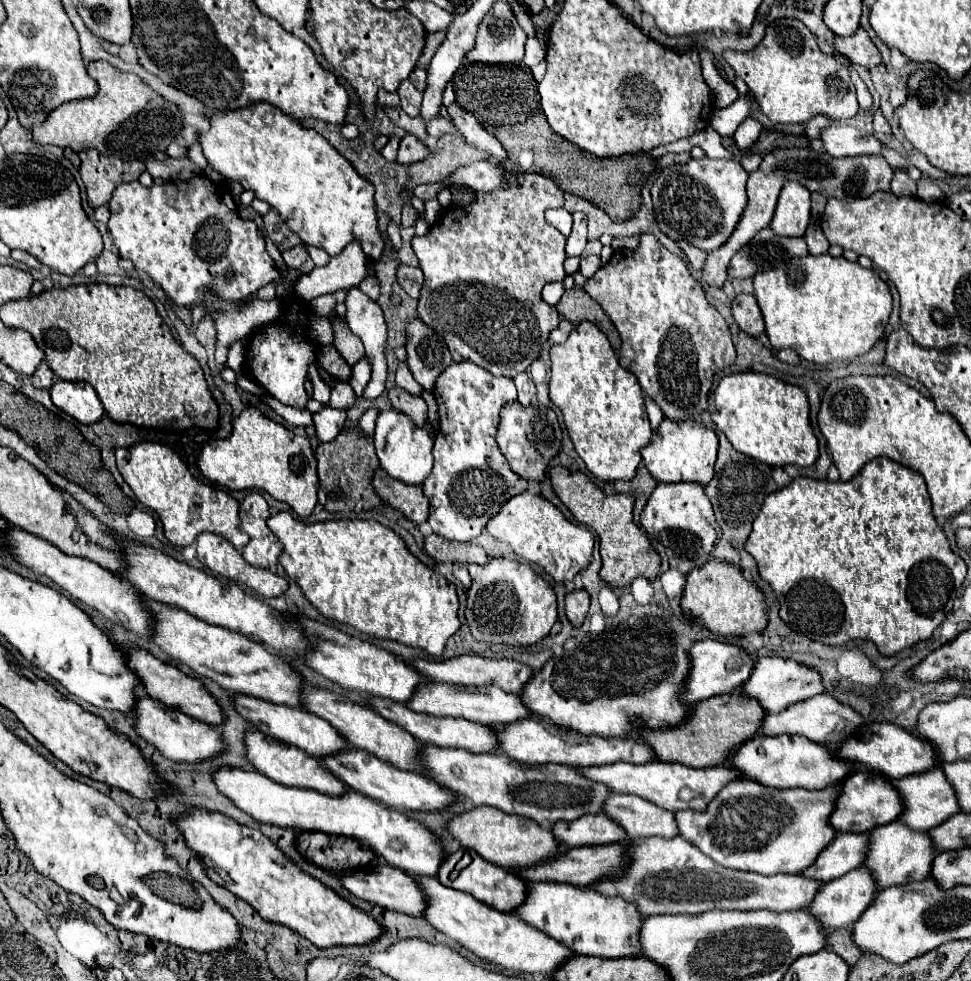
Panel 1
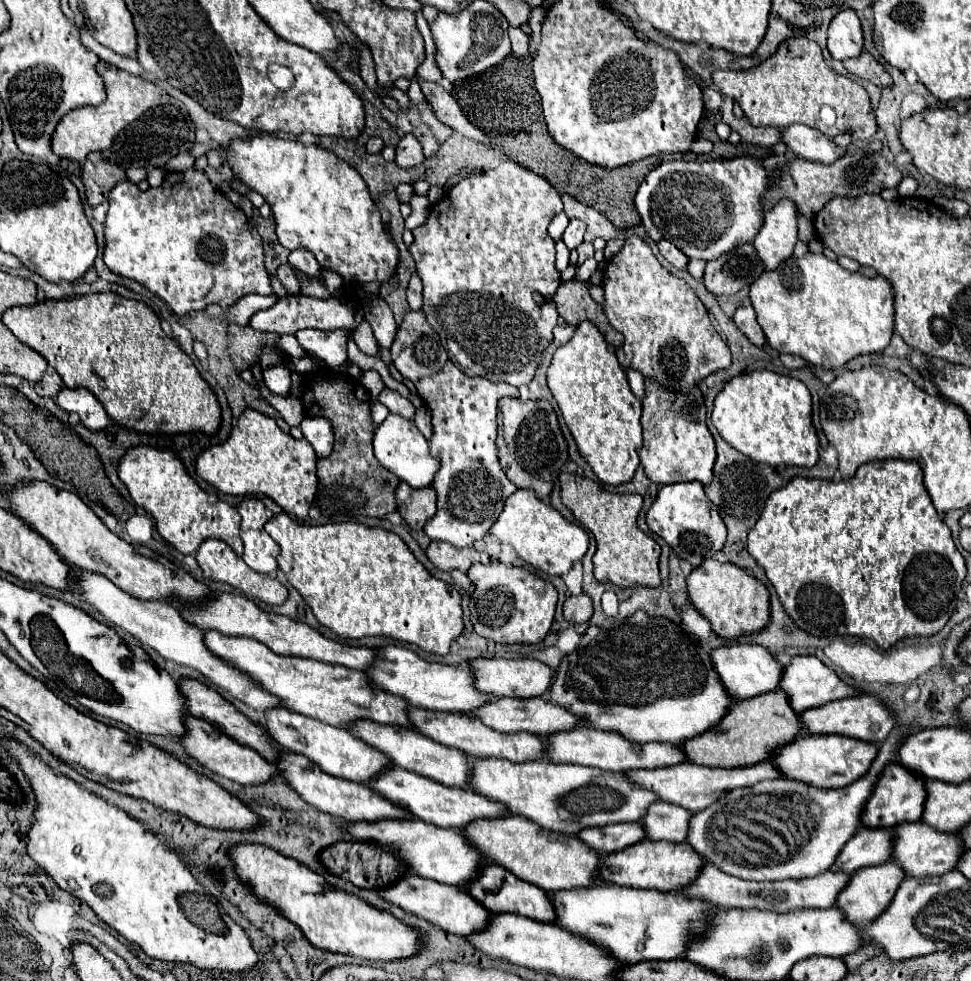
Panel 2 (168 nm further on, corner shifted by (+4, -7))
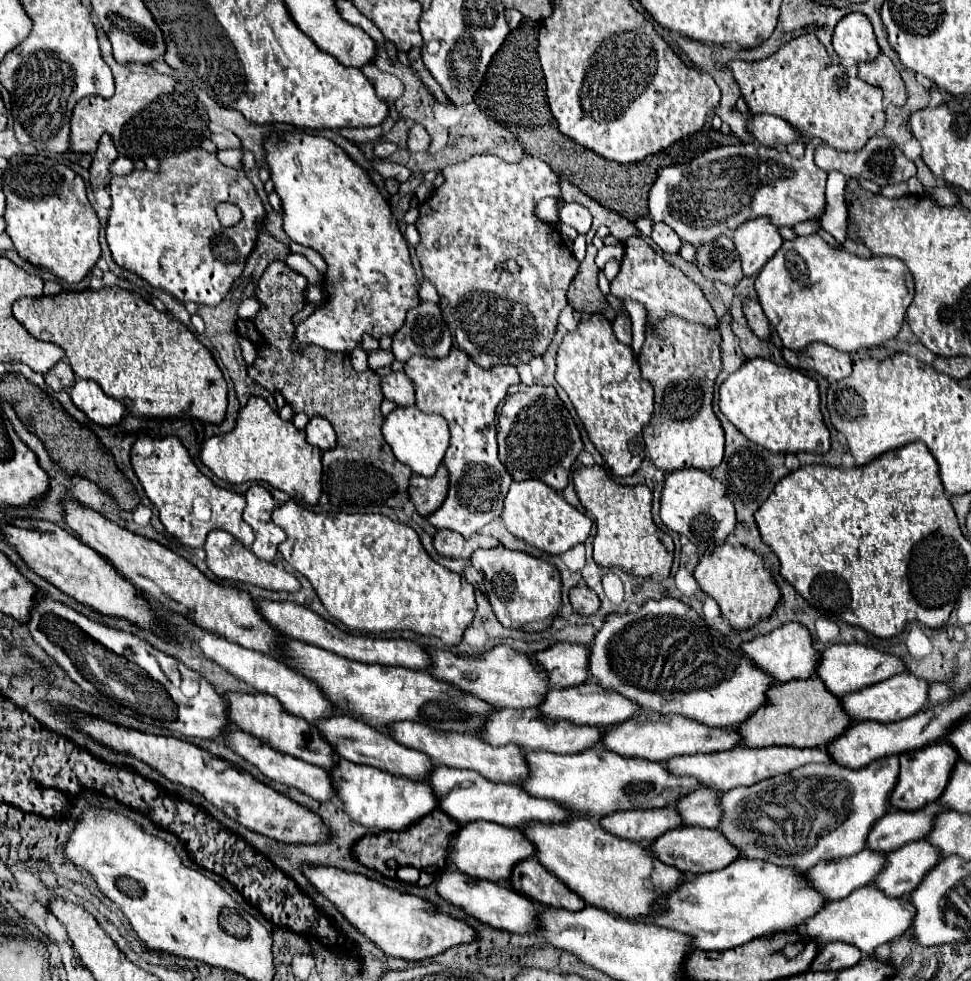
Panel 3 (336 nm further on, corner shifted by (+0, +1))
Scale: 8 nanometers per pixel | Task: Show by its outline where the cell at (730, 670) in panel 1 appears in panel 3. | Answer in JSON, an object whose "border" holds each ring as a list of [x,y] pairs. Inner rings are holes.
{"border":[[[787,623],[779,629],[773,629],[767,635],[761,635],[753,641],[747,641],[741,645],[741,649],[753,659],[757,667],[773,673],[775,681],[791,681],[791,679],[809,679],[817,673],[817,659],[821,659],[819,649],[815,647],[815,639],[811,637],[809,629],[801,623]]]}

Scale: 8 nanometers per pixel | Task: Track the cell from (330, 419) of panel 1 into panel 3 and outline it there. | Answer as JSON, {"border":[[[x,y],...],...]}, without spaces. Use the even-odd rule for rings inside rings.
{"border":[[[313,417],[307,423],[305,433],[307,433],[307,441],[311,445],[319,447],[321,451],[327,451],[327,449],[335,447],[335,431],[333,431],[331,423],[325,421],[325,419],[321,419],[321,417]]]}

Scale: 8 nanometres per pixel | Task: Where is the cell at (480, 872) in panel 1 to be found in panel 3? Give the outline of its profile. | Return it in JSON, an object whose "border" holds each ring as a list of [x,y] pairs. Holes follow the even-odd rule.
{"border":[[[533,857],[521,861],[521,865],[513,869],[511,887],[545,907],[559,907],[567,911],[581,911],[585,907],[585,901],[577,893],[573,893],[559,877],[547,871]]]}

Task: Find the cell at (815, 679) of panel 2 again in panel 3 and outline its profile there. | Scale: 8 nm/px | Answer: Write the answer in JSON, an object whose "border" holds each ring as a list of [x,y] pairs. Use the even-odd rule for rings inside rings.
{"border":[[[833,643],[821,653],[817,677],[821,677],[823,683],[827,685],[827,689],[831,689],[837,697],[845,697],[853,691],[881,683],[903,671],[905,671],[905,663],[891,653],[881,653],[863,643]]]}

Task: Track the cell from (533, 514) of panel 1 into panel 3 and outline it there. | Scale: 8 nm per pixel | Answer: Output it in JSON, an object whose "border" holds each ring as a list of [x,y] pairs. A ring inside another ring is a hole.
{"border":[[[527,479],[519,483],[511,483],[507,495],[505,495],[505,509],[503,509],[503,521],[505,527],[519,539],[523,539],[529,545],[535,545],[537,549],[561,555],[567,549],[571,549],[577,543],[583,543],[589,537],[593,521],[577,511],[573,505],[569,505],[557,491],[553,491],[549,485],[537,479]]]}

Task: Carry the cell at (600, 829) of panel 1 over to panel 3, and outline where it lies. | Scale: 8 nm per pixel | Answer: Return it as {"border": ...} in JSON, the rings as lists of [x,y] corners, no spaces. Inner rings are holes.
{"border":[[[669,805],[663,809],[633,809],[633,811],[615,811],[601,819],[601,827],[617,837],[629,841],[655,841],[665,831],[677,829],[683,825],[681,813]]]}

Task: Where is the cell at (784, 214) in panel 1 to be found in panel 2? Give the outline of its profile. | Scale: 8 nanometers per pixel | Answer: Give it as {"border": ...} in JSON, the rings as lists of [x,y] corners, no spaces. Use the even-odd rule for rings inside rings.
{"border":[[[781,199],[773,209],[769,209],[765,213],[763,227],[757,233],[757,237],[753,239],[753,245],[757,249],[757,255],[763,259],[765,269],[775,269],[781,261],[789,259],[793,255],[795,243],[797,243],[797,207],[789,199]]]}

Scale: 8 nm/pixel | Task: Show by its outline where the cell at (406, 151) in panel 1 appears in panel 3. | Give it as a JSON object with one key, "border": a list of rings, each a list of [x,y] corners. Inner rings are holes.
{"border":[[[413,125],[411,131],[409,131],[409,151],[411,153],[419,153],[419,151],[427,151],[429,149],[429,143],[431,143],[431,137],[429,133],[425,131],[425,127],[421,125]]]}

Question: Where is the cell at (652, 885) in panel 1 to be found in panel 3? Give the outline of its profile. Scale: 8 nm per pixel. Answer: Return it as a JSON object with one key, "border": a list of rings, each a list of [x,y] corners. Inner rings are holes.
{"border":[[[863,849],[851,857],[839,857],[833,861],[821,861],[807,871],[809,881],[829,899],[843,899],[875,881],[885,867],[885,853]]]}

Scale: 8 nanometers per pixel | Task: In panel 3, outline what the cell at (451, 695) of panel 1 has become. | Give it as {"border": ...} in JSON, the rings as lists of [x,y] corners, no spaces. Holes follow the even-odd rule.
{"border":[[[583,683],[581,687],[551,689],[545,697],[545,703],[539,707],[539,711],[545,711],[545,715],[549,715],[549,719],[565,719],[575,725],[613,727],[613,725],[619,725],[625,719],[631,719],[637,713],[641,713],[641,707],[635,701],[631,701],[615,691],[603,689],[599,683]]]}

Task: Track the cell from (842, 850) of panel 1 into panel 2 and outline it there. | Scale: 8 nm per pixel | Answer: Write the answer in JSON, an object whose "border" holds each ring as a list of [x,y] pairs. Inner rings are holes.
{"border":[[[863,827],[845,843],[829,871],[855,873],[857,869],[889,861],[889,829],[865,831]]]}

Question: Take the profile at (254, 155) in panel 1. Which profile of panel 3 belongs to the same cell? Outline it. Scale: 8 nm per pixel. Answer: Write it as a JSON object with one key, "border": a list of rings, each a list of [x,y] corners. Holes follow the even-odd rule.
{"border":[[[307,133],[289,135],[289,143],[281,143],[279,137],[269,139],[269,143],[265,143],[265,153],[269,155],[267,165],[275,183],[275,191],[283,203],[285,233],[295,243],[319,251],[327,263],[327,271],[323,275],[327,309],[315,311],[311,317],[303,319],[295,327],[291,349],[299,351],[307,345],[319,345],[327,351],[351,353],[361,343],[361,337],[365,333],[375,339],[381,339],[383,335],[393,335],[405,321],[405,313],[417,307],[419,283],[411,265],[407,241],[401,235],[397,221],[393,221],[389,203],[383,199],[367,171],[361,169],[355,161],[351,161],[339,145],[331,143],[325,137],[315,137]]]}

